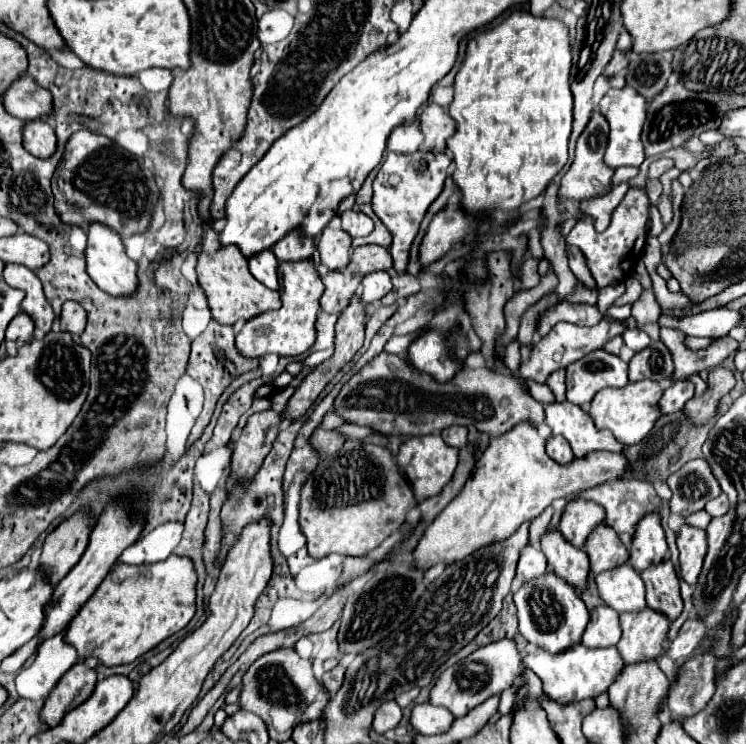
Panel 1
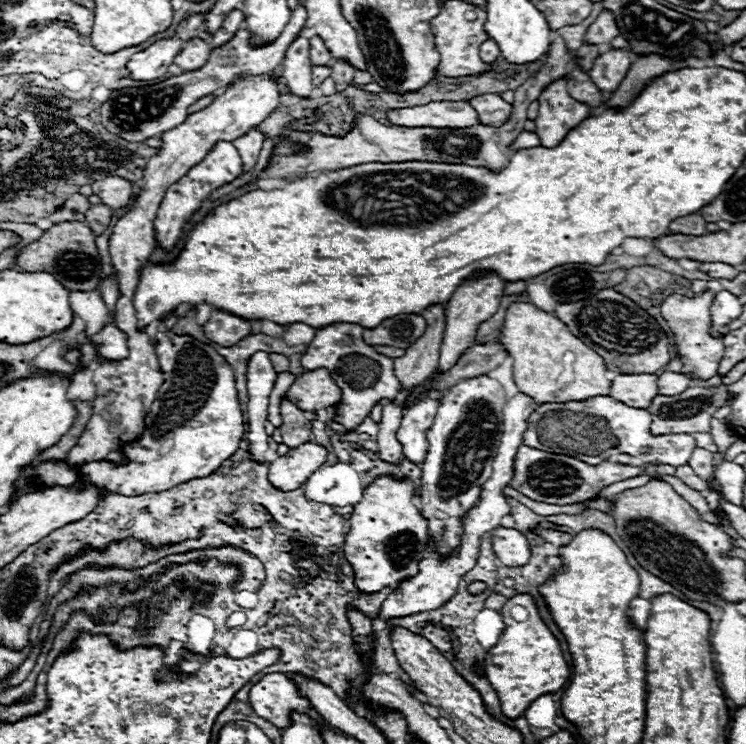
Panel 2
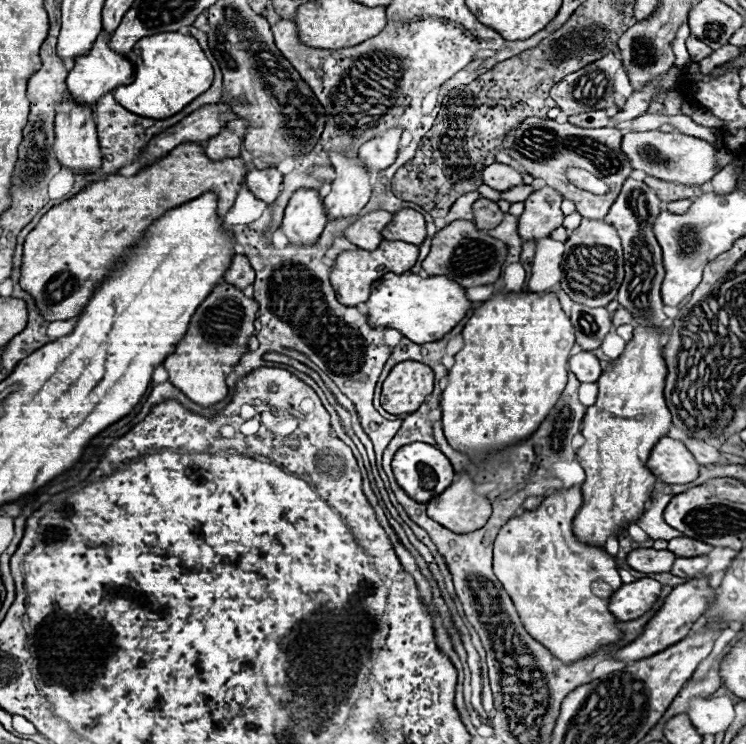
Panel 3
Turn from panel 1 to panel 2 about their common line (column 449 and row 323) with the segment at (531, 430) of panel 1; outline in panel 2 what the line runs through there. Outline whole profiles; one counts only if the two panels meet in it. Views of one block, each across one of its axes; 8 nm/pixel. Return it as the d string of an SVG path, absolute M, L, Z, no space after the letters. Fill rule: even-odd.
M512 302L506 310L506 320L502 326L500 342L506 346L508 354L514 358L514 380L520 392L534 398L538 404L552 404L552 402L582 402L594 396L608 396L612 388L612 380L608 378L608 368L594 350L590 350L580 338L574 338L574 334L568 330L566 324L562 324L556 316L536 308L528 302ZM570 352L574 358L570 364L564 364L564 356Z

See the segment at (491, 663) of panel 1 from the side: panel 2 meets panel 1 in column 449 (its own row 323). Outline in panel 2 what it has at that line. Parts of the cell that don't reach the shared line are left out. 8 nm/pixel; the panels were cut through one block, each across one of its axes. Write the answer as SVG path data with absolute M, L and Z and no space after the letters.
M707 290L700 295L692 298L686 296L668 296L660 310L664 320L668 322L674 338L676 338L676 346L678 346L678 356L684 360L684 374L690 374L690 368L694 366L696 376L698 378L712 378L718 374L718 362L724 356L724 342L722 338L712 338L708 332L710 326L710 307L715 294L712 290Z

